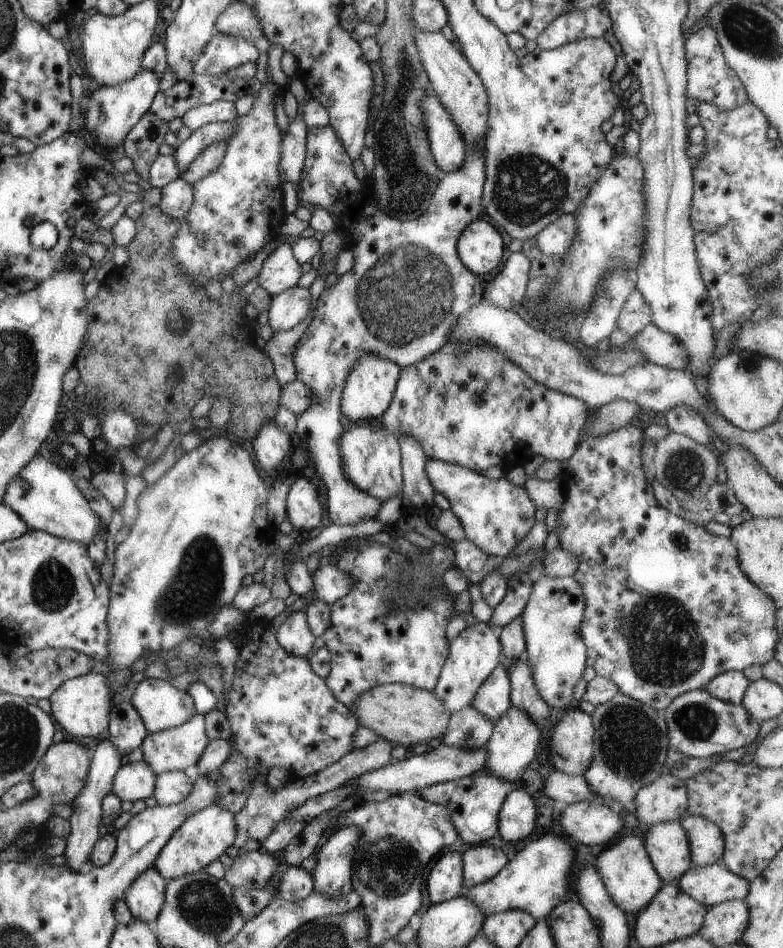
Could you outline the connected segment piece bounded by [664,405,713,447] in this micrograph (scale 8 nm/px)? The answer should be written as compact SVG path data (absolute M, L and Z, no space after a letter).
M676 405L664 414L670 431L689 436L700 444L713 446L710 427L697 410L686 405Z

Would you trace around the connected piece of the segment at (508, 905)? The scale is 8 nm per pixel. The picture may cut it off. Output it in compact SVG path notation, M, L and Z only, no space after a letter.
M560 833L556 836L543 835L528 844L514 856L498 874L485 883L477 884L461 894L477 904L487 917L492 913L518 909L542 919L566 898L570 880L570 866L575 853L570 846L570 836Z

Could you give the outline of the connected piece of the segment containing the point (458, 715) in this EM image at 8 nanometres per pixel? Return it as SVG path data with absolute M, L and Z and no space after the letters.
M468 705L451 714L441 744L476 750L489 741L494 725L489 718L481 715L472 705Z

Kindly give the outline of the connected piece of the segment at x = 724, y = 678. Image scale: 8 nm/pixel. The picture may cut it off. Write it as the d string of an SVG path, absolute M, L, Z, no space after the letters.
M726 671L710 680L705 689L717 699L740 705L749 684L742 671Z

